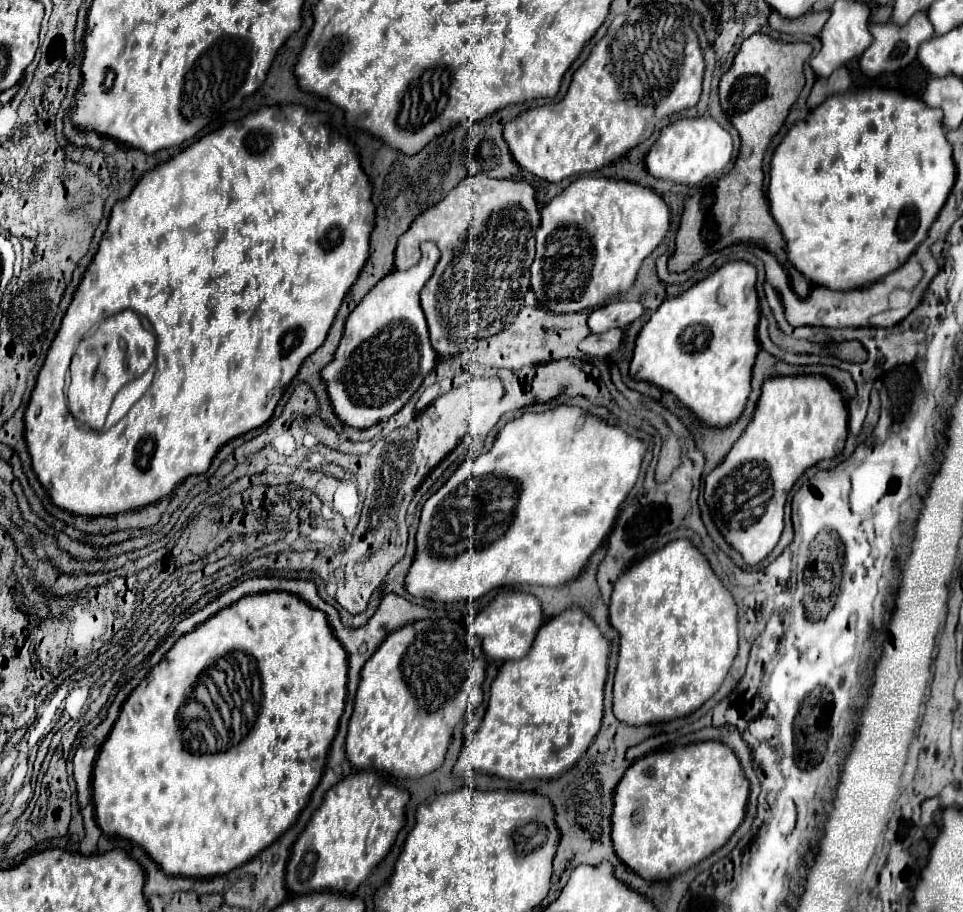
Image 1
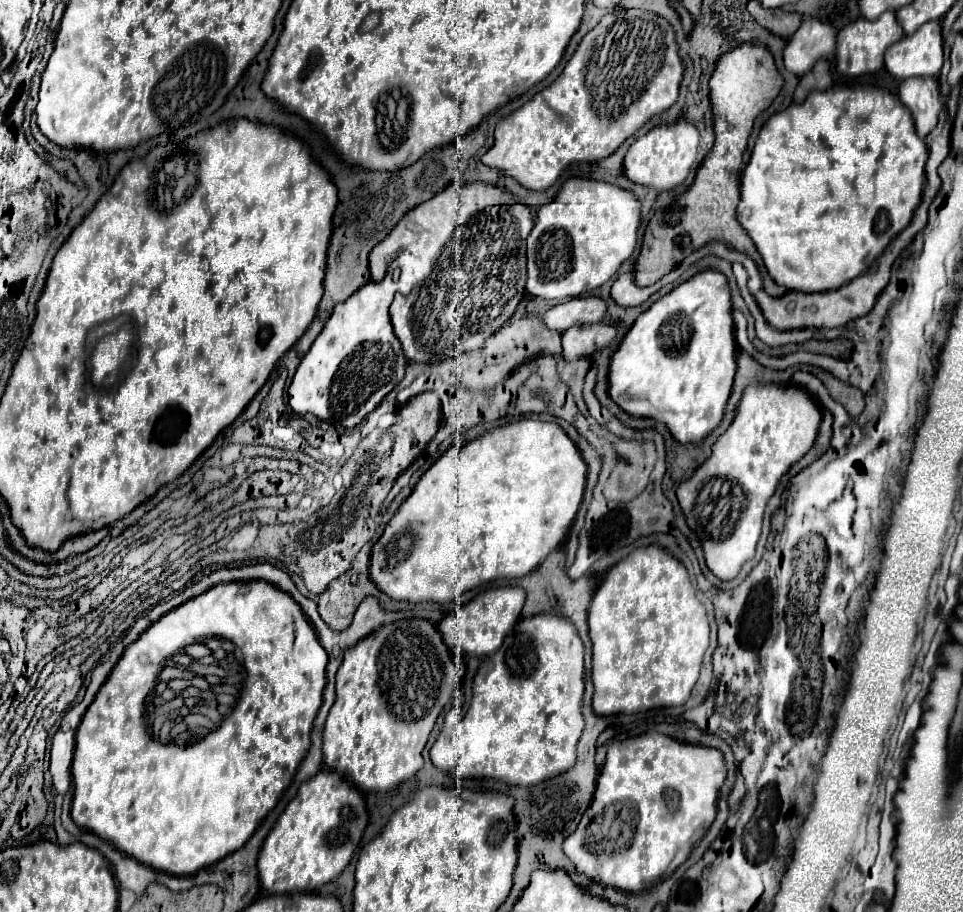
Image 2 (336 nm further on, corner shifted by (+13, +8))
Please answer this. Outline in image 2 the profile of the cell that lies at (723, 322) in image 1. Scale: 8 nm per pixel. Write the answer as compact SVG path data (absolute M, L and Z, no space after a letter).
M698 272L642 312L610 358L608 394L634 418L664 422L680 444L702 442L722 420L736 374L736 340L728 280L722 272Z

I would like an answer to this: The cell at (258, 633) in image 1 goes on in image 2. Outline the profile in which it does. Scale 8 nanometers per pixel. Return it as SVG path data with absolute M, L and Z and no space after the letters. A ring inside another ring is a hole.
M262 580L254 582L228 582L218 584L200 594L198 598L192 598L190 602L184 602L182 606L170 610L170 614L164 614L154 626L150 626L136 642L132 642L118 664L112 668L108 680L98 690L90 710L86 710L82 718L82 726L78 726L78 738L76 738L76 750L74 750L74 762L72 762L72 782L74 782L74 800L72 800L72 818L76 826L92 830L100 838L112 842L118 850L124 854L130 854L138 862L162 870L166 874L174 876L192 876L198 870L220 862L224 856L236 852L244 846L244 842L254 834L258 824L264 820L264 816L276 806L280 794L288 788L292 782L302 758L308 752L310 746L310 730L312 722L318 714L318 708L322 704L322 690L326 686L326 650L322 650L322 644L318 642L314 628L302 614L300 606L286 594L284 590L278 590L278 586ZM190 644L204 644L208 648L206 656L206 674L210 674L210 708L208 714L200 714L198 710L190 710L188 706L174 712L174 714L148 714L146 712L146 696L156 684L158 674L166 666L166 660L178 652L184 646Z

